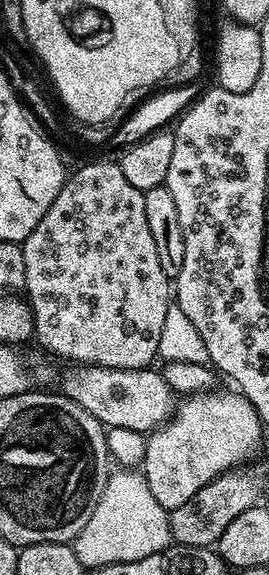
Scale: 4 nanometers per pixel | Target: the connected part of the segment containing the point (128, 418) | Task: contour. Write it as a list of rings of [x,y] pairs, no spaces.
[[[67,366],[67,369],[65,369],[59,376],[59,385],[57,385],[57,388],[62,395],[69,397],[73,402],[77,402],[77,406],[81,406],[85,410],[89,410],[89,414],[93,414],[93,418],[97,418],[99,423],[106,426],[108,429],[124,427],[125,430],[133,430],[142,434],[150,434],[154,432],[160,424],[168,423],[177,407],[176,393],[172,392],[170,386],[166,384],[162,371],[152,370],[150,367],[138,368],[137,370],[117,370],[116,368],[96,368],[94,366]]]

